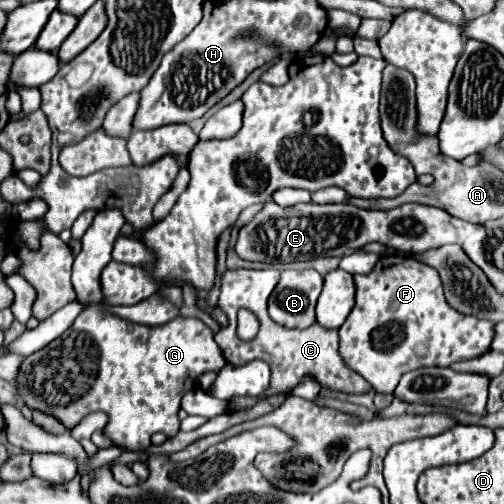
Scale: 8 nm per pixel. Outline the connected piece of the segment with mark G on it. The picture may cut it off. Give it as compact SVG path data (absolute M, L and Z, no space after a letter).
M119 208L99 210L93 224L81 238L83 250L75 258L73 264L73 288L77 292L77 300L89 300L87 306L81 310L77 320L71 324L67 332L63 332L57 340L47 344L43 350L25 358L21 364L21 372L17 376L17 386L21 392L21 402L29 408L37 408L45 414L53 414L65 426L75 426L81 422L83 416L89 412L103 410L109 414L109 424L105 432L111 434L125 434L125 444L121 448L127 450L145 450L151 446L151 436L155 432L175 432L179 428L179 404L185 392L195 388L195 378L207 370L221 370L227 362L213 340L213 332L197 318L181 318L161 324L161 326L145 326L123 320L111 312L107 312L99 300L103 300L101 292L101 270L111 262L113 244L125 224L125 216Z

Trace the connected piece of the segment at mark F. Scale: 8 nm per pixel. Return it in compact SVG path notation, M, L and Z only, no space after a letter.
M383 256L379 258L371 274L353 276L353 280L357 290L355 306L347 316L345 324L339 328L339 338L341 338L339 352L345 364L357 374L361 374L375 388L375 392L391 394L399 378L407 370L415 370L423 366L451 366L453 362L459 362L463 358L475 358L489 350L495 324L453 310L443 296L441 280L437 272L433 272L433 268L405 256Z

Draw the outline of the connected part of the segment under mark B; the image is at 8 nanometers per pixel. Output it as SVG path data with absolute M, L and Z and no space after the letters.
M285 270L269 296L269 316L285 328L309 328L315 322L315 304L323 276L317 270Z

